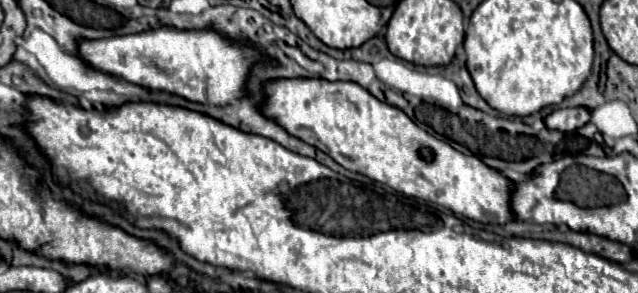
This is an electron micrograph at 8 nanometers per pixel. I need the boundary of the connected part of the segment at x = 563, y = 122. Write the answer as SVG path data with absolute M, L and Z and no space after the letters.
M560 108L548 114L546 126L552 130L560 130L560 132L572 132L584 126L588 120L590 120L588 108Z

